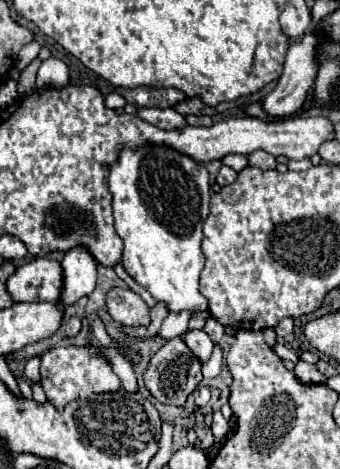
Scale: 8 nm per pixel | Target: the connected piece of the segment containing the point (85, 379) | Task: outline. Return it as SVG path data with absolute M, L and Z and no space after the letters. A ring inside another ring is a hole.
M75 345L53 347L47 353L43 353L41 355L41 381L39 383L41 383L41 387L47 395L47 401L57 411L61 411L67 403L71 403L75 399L89 397L93 393L109 393L109 391L121 389L121 381L113 373L107 359L99 353L93 355L89 345L83 345L83 347L75 347Z

